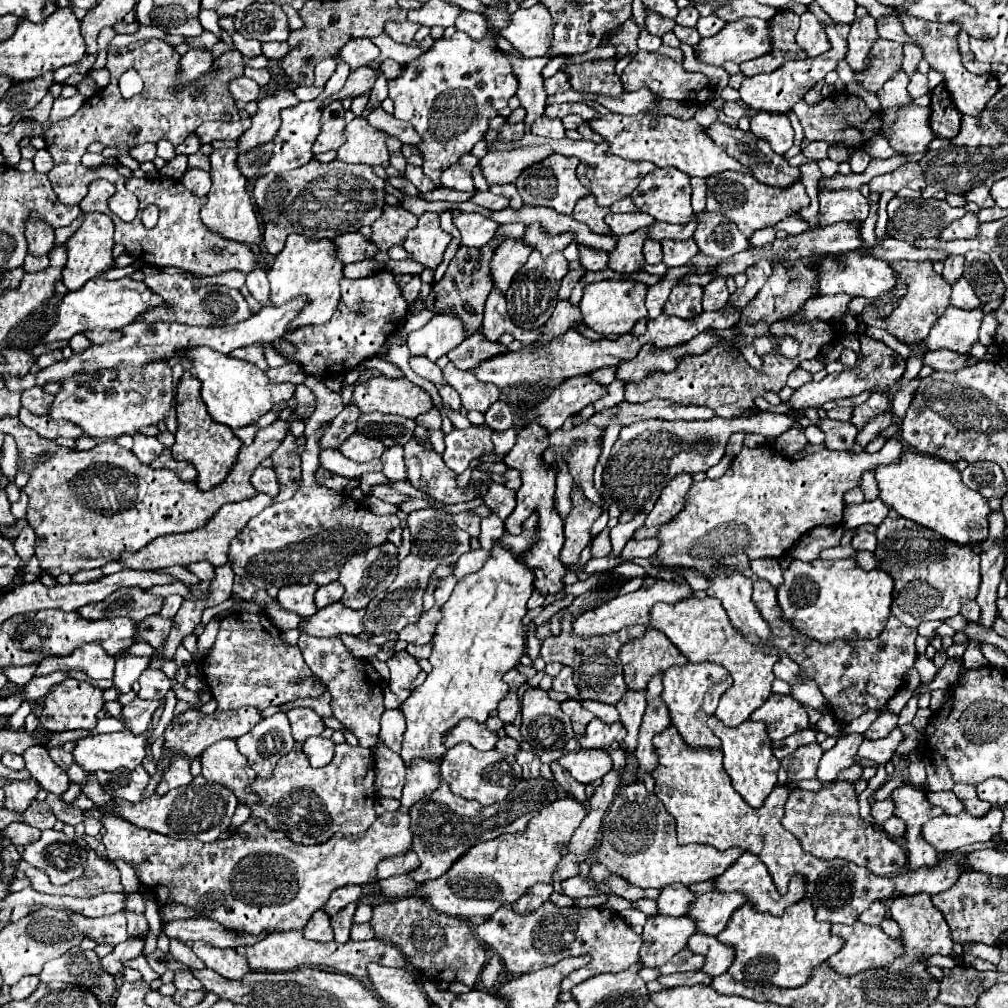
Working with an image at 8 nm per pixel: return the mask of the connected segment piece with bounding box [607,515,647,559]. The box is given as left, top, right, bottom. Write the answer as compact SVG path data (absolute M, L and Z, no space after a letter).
M635 515L633 521L629 521L629 523L617 523L617 525L611 529L611 547L613 547L613 551L607 555L609 559L615 559L615 557L621 553L621 549L625 547L625 543L631 539L633 531L643 525L645 517L647 517L647 515Z

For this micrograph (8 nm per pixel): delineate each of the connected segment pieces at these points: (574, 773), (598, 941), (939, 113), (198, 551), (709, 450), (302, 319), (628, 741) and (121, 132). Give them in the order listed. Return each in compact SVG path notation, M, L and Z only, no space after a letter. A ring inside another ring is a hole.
M579 749L565 753L557 759L557 763L571 773L571 777L583 785L601 779L607 771L611 771L613 761L607 751L601 749Z
M545 901L531 913L517 913L513 905L501 905L491 917L487 917L481 925L475 927L477 937L491 945L505 967L513 975L539 971L543 967L555 965L563 957L589 955L591 961L583 969L573 971L569 977L561 981L561 991L573 989L577 983L599 975L599 973L619 973L629 969L639 961L641 937L631 931L631 927L623 921L623 917L605 907L565 907L559 909L551 901Z
M937 85L931 91L931 117L929 125L933 133L941 139L953 139L961 125L961 113L953 107L953 101L949 99L949 93L945 87Z
M257 493L253 499L247 499L247 501L227 503L201 529L195 529L195 531L189 531L189 533L157 537L157 539L153 539L153 543L147 543L143 547L143 551L137 551L137 553L125 551L119 559L119 563L123 567L129 567L129 569L163 569L163 567L173 567L173 565L187 567L187 565L197 563L197 561L209 561L213 565L223 565L227 561L231 539L245 527L245 523L253 515L261 513L271 503L273 503L273 499L269 495L261 495L261 493Z
M761 411L757 415L751 417L735 417L735 419L723 419L723 417L713 417L707 421L639 421L633 425L627 425L621 429L619 439L615 441L609 461L605 465L603 471L603 487L605 491L601 493L605 505L615 503L621 511L631 511L635 513L649 513L659 497L659 493L663 491L663 487L675 479L675 475L681 473L697 473L697 471L707 471L709 467L717 465L721 461L721 457L725 455L725 445L731 433L735 431L747 431L747 433L759 433L767 439L771 437L779 437L781 433L789 431L793 425L797 423L797 419L789 413L771 413L771 411Z
M289 235L285 249L275 257L273 265L267 271L267 279L271 283L269 303L279 307L293 301L299 295L307 297L307 303L297 313L297 317L289 323L287 331L293 331L303 325L325 323L337 307L341 277L343 277L343 263L337 261L333 255L333 241L329 239L315 241L315 239L305 239L301 235Z
M627 691L621 699L621 703L617 703L617 711L621 713L621 723L627 729L627 737L623 741L625 743L623 751L625 751L625 755L631 755L637 745L637 735L639 735L643 711L645 711L645 693Z
M149 39L143 45L129 49L129 47L111 47L107 69L111 73L111 83L105 89L99 89L93 97L89 97L75 115L69 119L61 119L45 129L43 139L47 143L47 151L51 153L55 165L49 171L49 181L53 185L53 191L57 193L59 201L65 205L79 205L85 197L89 181L95 179L95 175L111 181L117 187L117 193L109 199L111 211L121 217L123 221L131 221L137 215L137 199L125 189L125 177L115 173L111 165L99 165L95 169L89 169L81 163L83 153L93 141L103 143L105 147L115 147L119 153L129 153L131 147L141 143L159 143L167 139L173 145L179 145L185 141L189 133L193 133L201 123L205 121L233 121L239 119L237 107L233 97L227 91L227 83L231 77L243 75L243 61L241 53L237 49L231 49L223 55L219 55L213 63L211 75L201 75L193 83L185 83L183 87L177 85L179 81L179 61L181 55L165 41L161 39ZM127 69L139 71L145 87L139 95L131 99L123 99L117 87L119 75L123 75Z

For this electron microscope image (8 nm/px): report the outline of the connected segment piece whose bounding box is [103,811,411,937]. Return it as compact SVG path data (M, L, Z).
M399 811L379 815L373 827L369 827L369 831L365 831L363 835L345 837L337 833L319 845L293 843L285 833L269 829L267 823L257 817L249 817L243 825L239 825L239 829L233 835L213 843L181 841L181 839L165 837L155 831L133 827L131 823L125 823L117 815L109 815L103 827L105 827L103 845L107 849L109 859L111 861L121 859L127 865L131 865L139 881L149 891L155 893L159 905L183 905L193 909L197 915L205 919L213 919L221 923L227 931L255 935L255 937L261 933L303 929L309 917L313 915L313 911L321 909L337 887L345 887L351 883L355 885L371 883L377 873L375 867L381 859L401 855L411 849L409 815L403 815Z

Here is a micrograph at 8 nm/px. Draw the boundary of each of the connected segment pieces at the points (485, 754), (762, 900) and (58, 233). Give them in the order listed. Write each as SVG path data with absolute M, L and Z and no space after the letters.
M459 743L445 753L443 763L441 763L441 773L455 795L475 799L481 805L493 805L493 803L503 801L521 779L521 769L513 755L499 753L495 749L477 751L469 743Z
M743 853L727 871L725 875L719 875L715 881L713 881L713 891L717 893L733 893L733 891L739 891L747 897L747 901L753 905L753 911L769 911L773 915L781 915L783 909L789 905L789 903L795 903L797 899L803 897L803 881L799 877L795 877L791 883L789 883L789 893L783 897L777 893L773 881L771 881L771 875L765 867L765 863L761 859L755 859L751 853Z
M81 215L73 221L73 225L67 225L67 227L61 227L61 229L55 229L55 243L57 243L57 245L63 245L63 241L69 239L69 235L73 235L73 231L77 231L79 225L81 225Z

